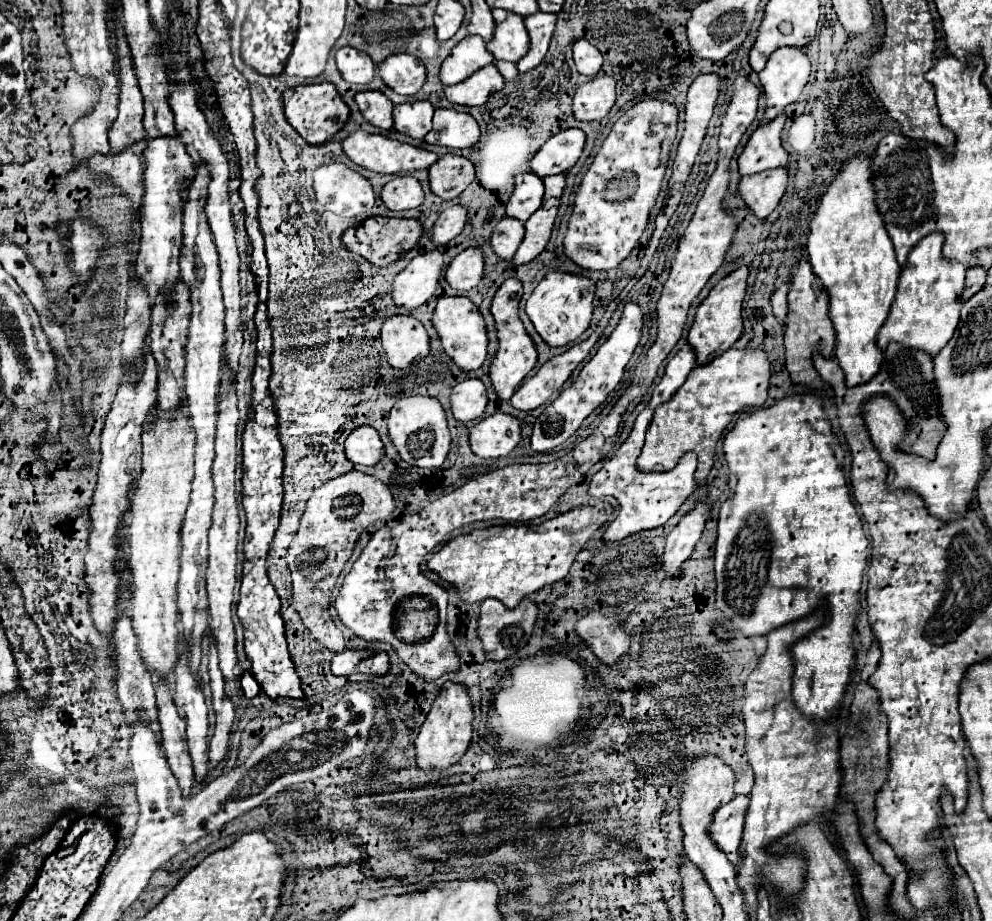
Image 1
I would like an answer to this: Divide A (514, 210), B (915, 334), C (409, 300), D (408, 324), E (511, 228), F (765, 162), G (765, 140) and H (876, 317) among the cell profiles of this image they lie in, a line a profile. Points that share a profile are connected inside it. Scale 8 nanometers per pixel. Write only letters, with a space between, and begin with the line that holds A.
A
B
C
D
E
F G
H

